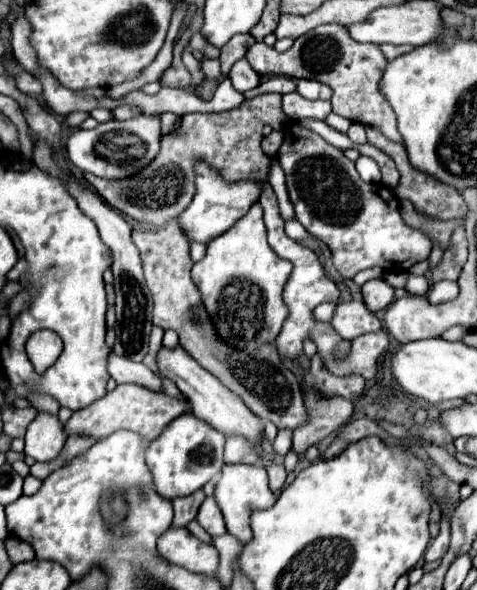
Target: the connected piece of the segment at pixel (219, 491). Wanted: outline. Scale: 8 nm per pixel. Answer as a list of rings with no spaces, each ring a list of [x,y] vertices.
[[[225,464],[221,470],[221,476],[215,484],[215,502],[219,504],[229,534],[241,540],[241,544],[247,544],[251,540],[251,526],[249,516],[253,510],[271,508],[275,504],[275,494],[267,486],[267,472],[261,464]]]

